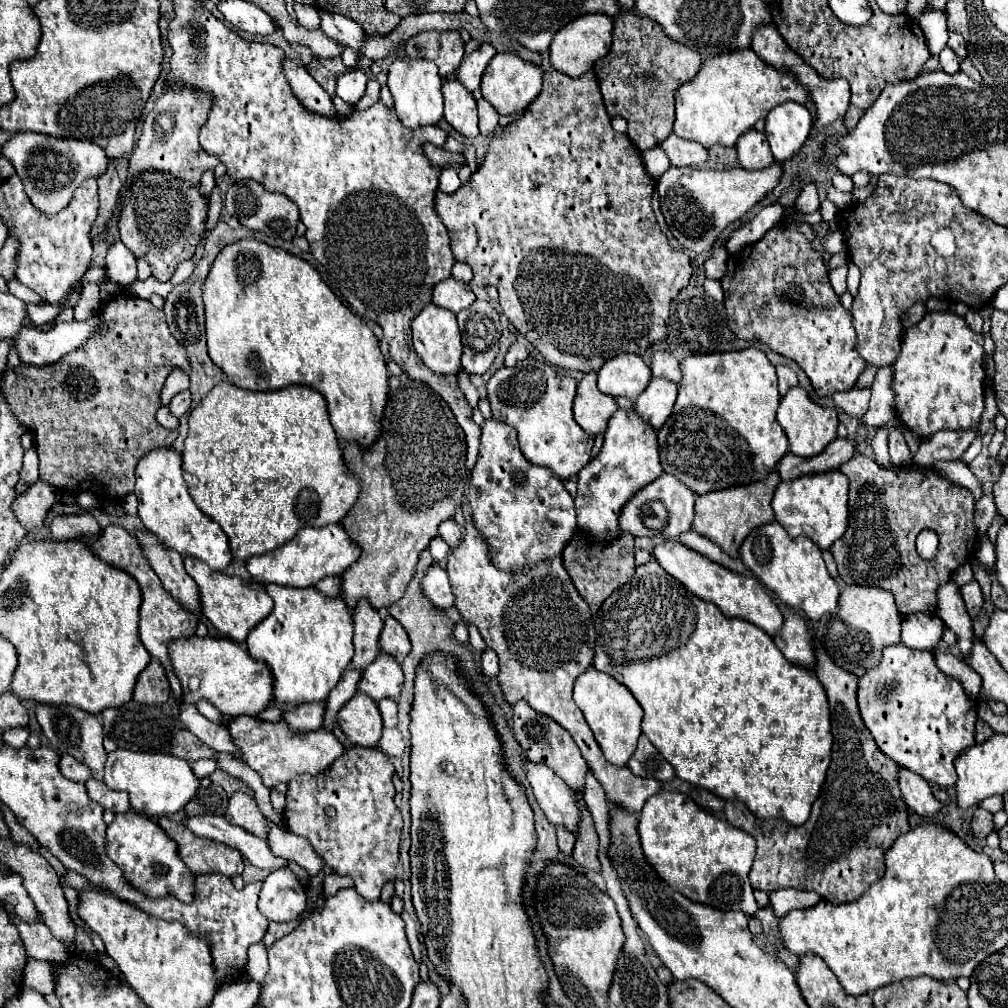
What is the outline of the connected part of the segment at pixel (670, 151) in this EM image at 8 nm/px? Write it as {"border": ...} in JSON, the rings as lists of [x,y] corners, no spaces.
{"border":[[[670,134],[660,148],[666,152],[672,166],[702,166],[708,162],[708,150],[702,144],[682,140],[674,134]]]}

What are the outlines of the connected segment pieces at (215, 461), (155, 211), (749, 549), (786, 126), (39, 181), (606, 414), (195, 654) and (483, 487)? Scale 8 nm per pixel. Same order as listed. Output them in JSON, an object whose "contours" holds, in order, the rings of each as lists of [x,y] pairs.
{"contours":[[[[222,382],[222,384],[216,384],[200,400],[200,404],[190,412],[188,424],[190,424],[190,428],[188,428],[188,436],[186,436],[184,452],[182,452],[182,472],[184,472],[184,480],[188,484],[188,492],[190,492],[192,500],[196,502],[196,506],[206,516],[210,516],[214,522],[218,522],[220,528],[226,532],[228,544],[230,544],[230,550],[232,550],[234,558],[246,560],[250,556],[270,552],[270,550],[282,546],[286,540],[292,540],[292,536],[296,536],[296,532],[300,528],[306,528],[306,526],[310,526],[310,528],[324,528],[328,524],[336,524],[348,514],[348,510],[354,506],[354,502],[358,498],[360,484],[358,484],[358,480],[348,476],[346,470],[344,470],[340,444],[338,444],[336,432],[334,432],[334,428],[332,428],[332,424],[328,420],[326,402],[324,402],[322,394],[316,394],[316,390],[312,390],[308,386],[290,386],[290,388],[274,390],[274,392],[250,392],[250,390],[236,388],[234,384]]],[[[146,172],[144,176],[140,176],[138,180],[134,180],[134,184],[128,188],[126,192],[126,200],[124,200],[124,212],[118,218],[118,230],[120,230],[120,240],[124,242],[124,246],[128,246],[136,258],[144,258],[150,268],[152,268],[152,276],[160,282],[168,282],[172,272],[176,270],[176,266],[188,258],[192,258],[196,244],[200,240],[200,234],[204,230],[204,220],[206,220],[206,210],[208,204],[206,200],[198,194],[198,186],[190,186],[184,180],[178,180],[170,174],[162,174],[162,172]]],[[[778,522],[758,526],[750,532],[740,548],[740,560],[744,566],[770,590],[770,594],[796,610],[802,610],[812,622],[824,616],[836,614],[840,608],[840,586],[830,576],[820,548],[808,538],[790,538]]],[[[786,102],[770,110],[766,116],[766,138],[770,142],[774,160],[784,164],[790,160],[806,142],[812,130],[812,114],[806,106],[796,102]]],[[[18,132],[2,148],[2,154],[14,164],[16,174],[24,180],[26,194],[44,214],[60,212],[72,200],[72,192],[90,176],[100,176],[106,170],[108,158],[98,144],[88,140],[52,138],[36,132]]],[[[584,374],[578,382],[574,398],[574,420],[578,426],[590,434],[600,434],[606,430],[608,418],[618,410],[618,404],[612,396],[602,394],[596,386],[596,374]]],[[[180,638],[168,644],[172,670],[176,672],[186,702],[208,700],[218,712],[230,716],[256,716],[272,700],[272,674],[262,662],[250,658],[236,642],[228,638]]],[[[486,420],[482,426],[482,444],[466,484],[464,504],[470,510],[474,528],[484,536],[490,560],[498,570],[516,572],[538,566],[544,560],[552,560],[554,556],[560,556],[562,548],[568,546],[568,540],[576,536],[576,508],[572,496],[564,488],[564,482],[550,468],[530,464],[520,452],[516,430],[496,420]]]]}

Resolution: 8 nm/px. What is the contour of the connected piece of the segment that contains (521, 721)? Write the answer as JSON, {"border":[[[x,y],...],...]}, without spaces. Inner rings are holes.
{"border":[[[524,700],[514,704],[514,718],[512,718],[512,730],[520,746],[524,748],[524,754],[528,760],[536,760],[536,764],[548,764],[570,788],[584,792],[586,786],[586,776],[588,776],[588,766],[580,754],[580,748],[572,740],[572,736],[556,724],[550,716],[542,716],[542,712],[536,712],[524,704]]]}

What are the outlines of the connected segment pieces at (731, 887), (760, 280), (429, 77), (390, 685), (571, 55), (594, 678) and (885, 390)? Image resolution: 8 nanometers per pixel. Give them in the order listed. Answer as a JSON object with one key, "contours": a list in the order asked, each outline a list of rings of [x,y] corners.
{"contours":[[[[660,790],[646,800],[638,822],[638,834],[648,864],[672,890],[720,912],[740,910],[752,916],[758,910],[748,880],[754,860],[752,848],[756,844],[744,830],[732,828],[725,820],[708,814],[684,794]]],[[[782,218],[782,224],[768,230],[760,242],[744,246],[740,252],[728,258],[728,270],[720,284],[724,288],[728,328],[732,328],[732,332],[742,340],[762,342],[774,352],[794,360],[806,372],[818,396],[832,396],[834,392],[854,388],[858,376],[864,372],[866,362],[856,348],[852,316],[848,310],[842,308],[838,296],[830,286],[828,268],[822,254],[812,248],[814,238],[816,232],[810,224]]],[[[396,58],[388,70],[388,88],[394,96],[394,110],[406,128],[436,126],[442,118],[442,78],[432,60]]],[[[380,654],[364,672],[358,682],[358,692],[368,694],[376,702],[382,698],[396,700],[402,692],[404,674],[400,664],[390,654]]],[[[588,14],[580,16],[574,22],[566,24],[560,32],[556,32],[552,44],[550,44],[550,62],[558,72],[564,72],[572,78],[582,76],[584,72],[592,70],[592,64],[608,54],[608,48],[612,44],[612,18],[606,14]]],[[[588,668],[574,682],[574,702],[584,712],[584,718],[604,752],[604,758],[610,764],[624,766],[636,750],[642,722],[642,708],[632,696],[632,692],[624,684],[614,680],[610,674],[602,674],[596,668]]],[[[880,368],[876,374],[876,380],[872,384],[872,396],[870,396],[870,408],[868,412],[860,418],[862,420],[862,428],[860,428],[860,436],[864,438],[864,426],[882,426],[888,420],[896,418],[896,410],[894,410],[894,394],[890,388],[892,382],[892,368]]]]}

